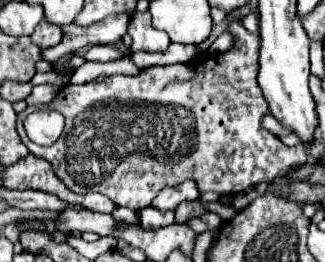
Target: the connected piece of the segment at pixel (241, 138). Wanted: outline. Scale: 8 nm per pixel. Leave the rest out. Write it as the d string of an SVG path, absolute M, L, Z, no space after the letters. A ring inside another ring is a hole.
M231 22L229 28L227 28L235 38L235 46L225 52L225 54L217 54L217 56L209 56L205 60L197 60L197 62L187 62L187 64L173 64L173 66L149 66L149 68L143 68L137 76L127 76L127 74L115 74L115 76L109 76L105 78L103 82L87 82L87 84L81 84L81 86L73 86L73 84L67 84L63 86L57 96L43 108L49 108L49 110L57 110L65 116L65 130L63 134L59 136L59 140L51 146L39 146L35 142L29 140L29 136L25 134L25 128L23 128L23 120L27 118L27 114L31 112L31 106L27 110L17 114L17 132L23 140L23 144L29 148L31 154L35 156L41 156L45 158L51 166L53 166L53 172L57 174L57 178L75 194L89 194L89 192L101 192L105 196L109 196L117 206L127 206L131 210L143 210L145 206L149 206L153 202L153 198L157 196L157 192L165 186L175 186L183 180L195 180L199 184L199 192L217 192L219 196L233 196L233 194L239 194L239 192L247 192L249 188L253 188L255 184L261 184L261 182L273 182L275 178L287 178L297 166L305 164L307 156L305 156L305 146L285 146L277 136L273 136L269 130L265 130L261 126L261 116L269 114L269 106L263 98L263 92L257 84L257 72L259 72L259 38L257 34L251 34L249 30L243 28L241 22Z

